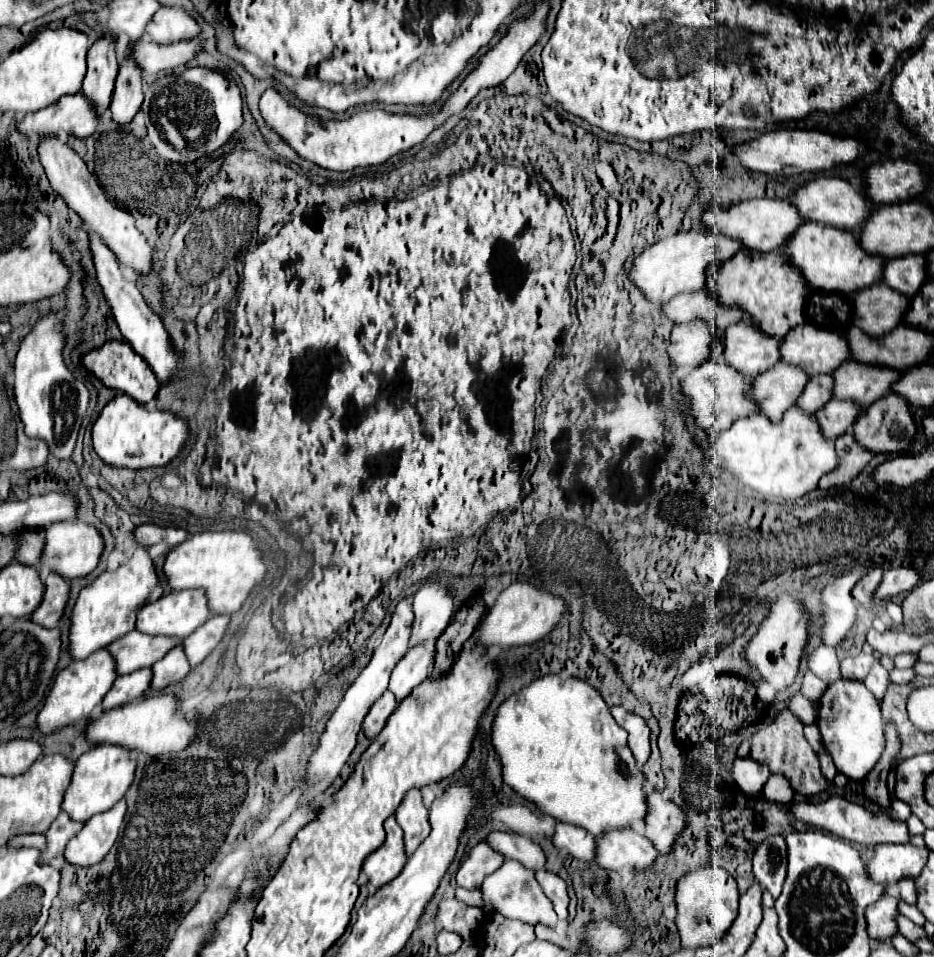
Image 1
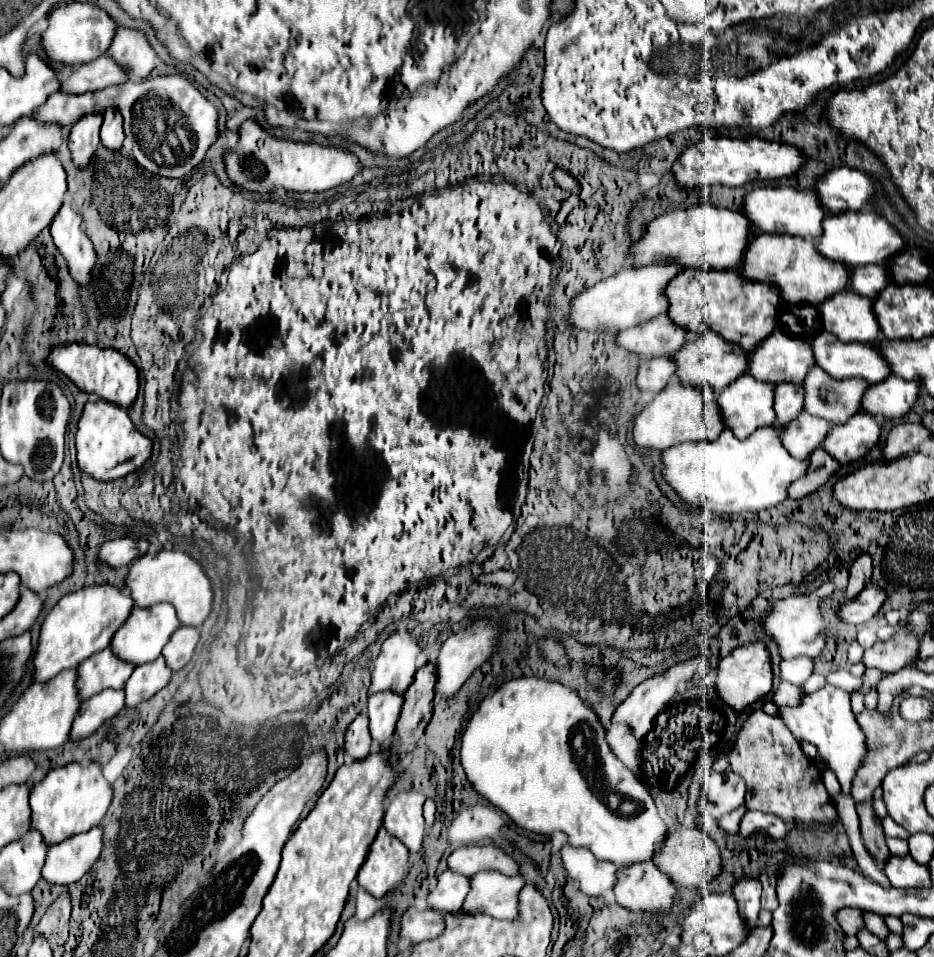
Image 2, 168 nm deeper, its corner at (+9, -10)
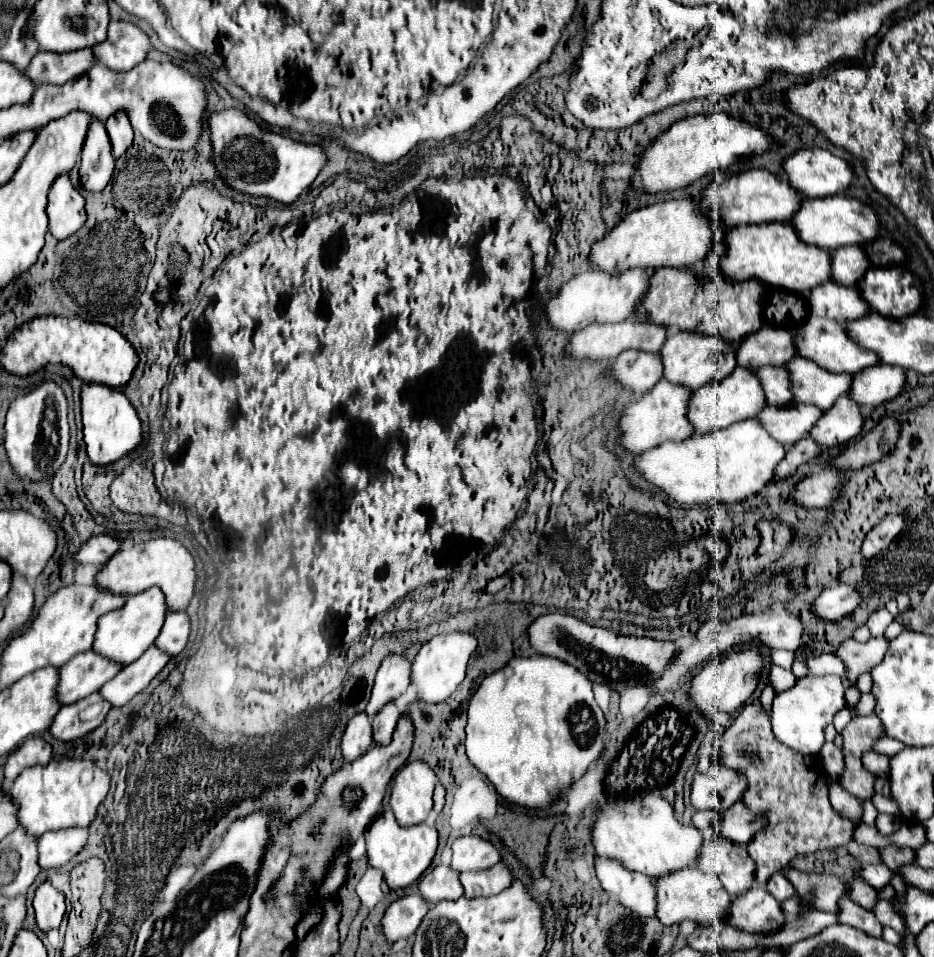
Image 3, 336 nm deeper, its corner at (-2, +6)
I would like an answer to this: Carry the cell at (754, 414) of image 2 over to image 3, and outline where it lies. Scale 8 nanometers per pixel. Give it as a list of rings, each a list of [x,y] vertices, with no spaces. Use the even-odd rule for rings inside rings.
[[[735,368],[735,372],[731,376],[727,376],[721,382],[711,382],[699,390],[695,390],[695,394],[691,394],[689,402],[687,402],[687,420],[693,426],[693,434],[701,436],[701,434],[709,434],[715,430],[723,430],[739,420],[747,420],[747,418],[755,418],[765,406],[763,400],[763,390],[759,388],[759,380],[751,370],[745,368]]]

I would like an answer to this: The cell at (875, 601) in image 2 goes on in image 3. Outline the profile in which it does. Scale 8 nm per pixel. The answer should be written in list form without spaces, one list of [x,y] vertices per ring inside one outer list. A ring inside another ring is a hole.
[[[833,584],[823,588],[823,592],[813,600],[811,612],[821,620],[837,622],[843,616],[851,614],[861,602],[861,596],[855,588],[847,584]]]

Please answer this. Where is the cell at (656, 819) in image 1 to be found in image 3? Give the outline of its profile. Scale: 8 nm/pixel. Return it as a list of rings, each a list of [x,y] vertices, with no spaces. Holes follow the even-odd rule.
[[[717,836],[703,844],[699,868],[719,876],[731,898],[747,892],[755,880],[755,862],[745,852],[745,848],[727,844],[727,840],[719,840]]]

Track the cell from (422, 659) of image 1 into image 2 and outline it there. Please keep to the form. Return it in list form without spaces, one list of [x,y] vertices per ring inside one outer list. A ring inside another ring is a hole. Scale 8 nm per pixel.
[[[382,690],[370,694],[368,716],[370,716],[372,748],[376,748],[380,742],[388,744],[392,740],[402,704],[404,704],[404,694],[394,690]]]

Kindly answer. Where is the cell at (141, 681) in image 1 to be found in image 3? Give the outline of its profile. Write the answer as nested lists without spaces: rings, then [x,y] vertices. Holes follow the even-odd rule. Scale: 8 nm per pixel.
[[[99,694],[87,696],[87,700],[61,706],[47,732],[63,742],[81,738],[89,734],[93,728],[97,728],[99,724],[103,724],[109,710],[111,704],[107,704]]]

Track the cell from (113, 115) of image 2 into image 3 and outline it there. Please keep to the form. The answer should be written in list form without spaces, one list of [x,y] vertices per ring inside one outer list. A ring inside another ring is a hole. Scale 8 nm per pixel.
[[[111,116],[111,118],[107,118],[105,130],[109,134],[113,156],[121,158],[127,152],[127,148],[133,144],[133,128],[131,128],[127,116]]]

